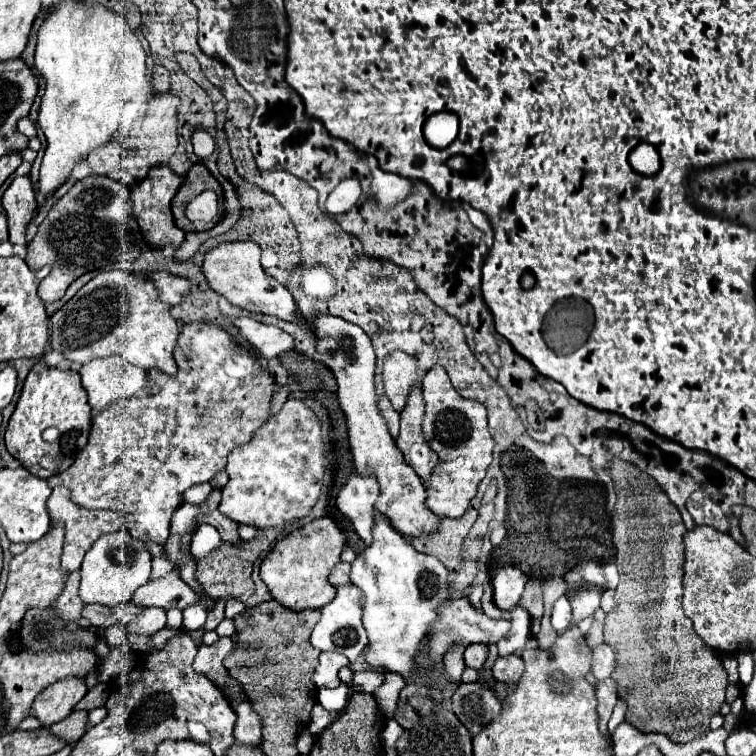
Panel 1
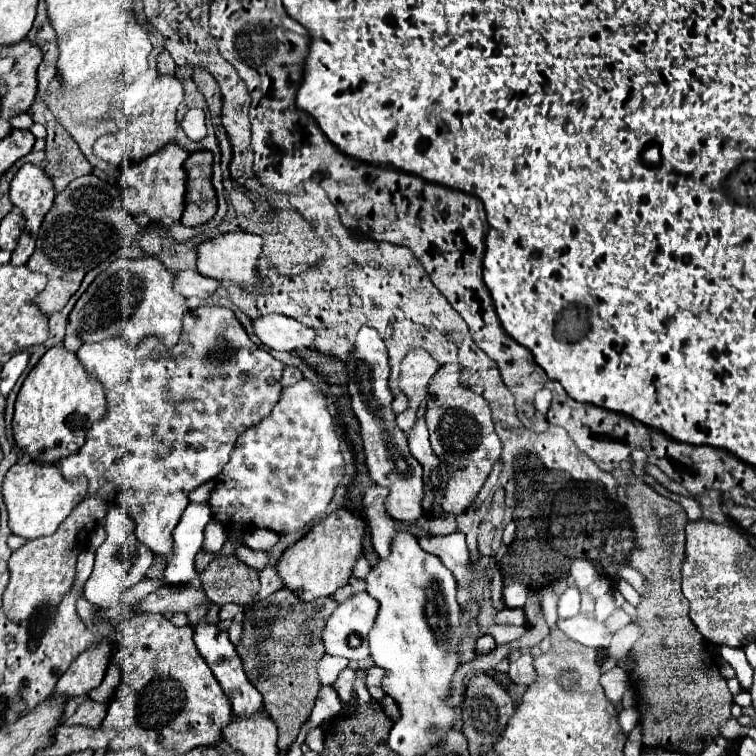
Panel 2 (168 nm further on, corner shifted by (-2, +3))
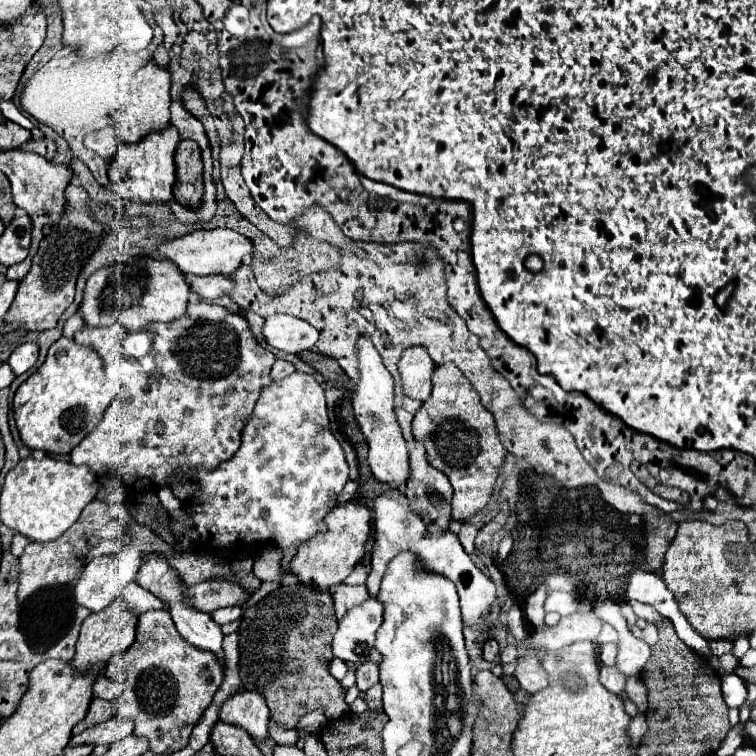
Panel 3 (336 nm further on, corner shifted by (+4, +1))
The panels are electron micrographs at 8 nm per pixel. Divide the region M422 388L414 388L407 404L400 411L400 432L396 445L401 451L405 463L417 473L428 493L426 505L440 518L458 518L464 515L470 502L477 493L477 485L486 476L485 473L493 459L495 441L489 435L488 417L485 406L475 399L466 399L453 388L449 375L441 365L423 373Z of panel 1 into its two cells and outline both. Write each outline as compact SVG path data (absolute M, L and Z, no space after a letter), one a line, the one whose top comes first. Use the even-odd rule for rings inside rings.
M434 365L423 373L421 381L425 400L422 433L431 450L438 455L433 474L424 483L428 493L426 505L440 518L462 517L493 459L495 441L489 435L487 412L482 403L466 399L453 388L449 375L441 365Z
M415 387L405 408L400 411L400 432L396 438L405 463L417 473L423 484L429 481L438 462L438 455L431 450L422 433L424 413L422 388Z

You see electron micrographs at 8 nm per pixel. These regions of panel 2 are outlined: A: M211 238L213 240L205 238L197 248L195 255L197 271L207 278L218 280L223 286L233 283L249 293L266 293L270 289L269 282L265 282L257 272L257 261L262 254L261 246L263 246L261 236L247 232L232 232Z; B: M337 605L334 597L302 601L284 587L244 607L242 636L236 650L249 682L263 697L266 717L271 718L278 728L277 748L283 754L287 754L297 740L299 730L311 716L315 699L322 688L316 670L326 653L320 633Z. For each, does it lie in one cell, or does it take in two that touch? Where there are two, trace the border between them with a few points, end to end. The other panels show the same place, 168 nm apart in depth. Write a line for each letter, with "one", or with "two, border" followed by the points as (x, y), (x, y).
A: one
B: one

